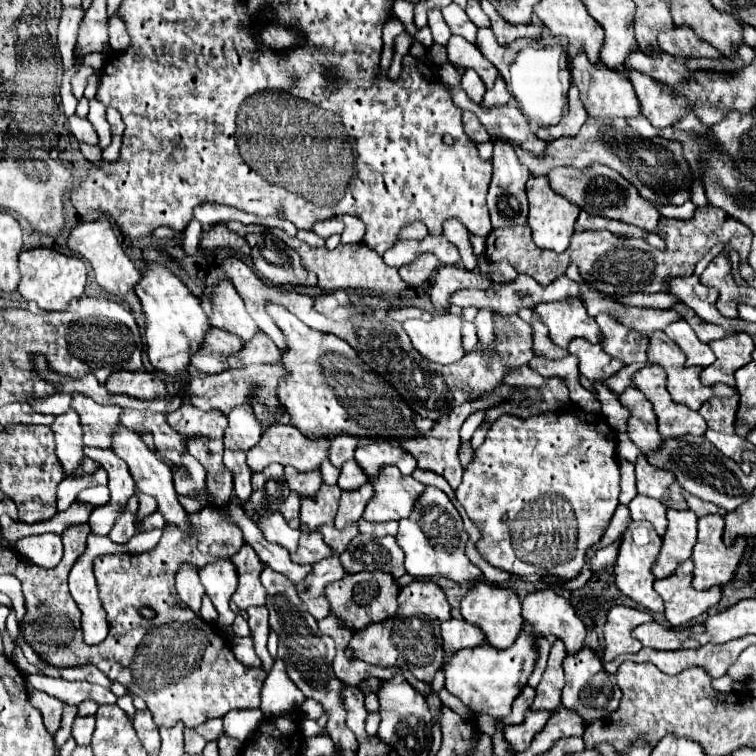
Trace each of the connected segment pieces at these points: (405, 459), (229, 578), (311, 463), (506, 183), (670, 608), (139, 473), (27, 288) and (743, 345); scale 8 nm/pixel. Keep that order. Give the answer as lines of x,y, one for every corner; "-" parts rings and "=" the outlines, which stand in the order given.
373,442
359,446
355,450
355,460
369,478
373,478
385,464
395,464
403,474
411,474
417,468
417,460
393,442
=
217,558
215,562
199,568
199,580
205,586
205,592
218,612
218,624
231,626
235,620
235,614
229,608
229,600
237,590
235,564
229,558
=
273,424
263,432
263,438
259,440
259,444
247,452
247,464
253,472
263,470
271,462
279,462
283,466
295,466
297,470
317,470
319,464
327,458
327,450
329,450
327,438
311,440
291,424
=
495,138
493,140
495,154
493,154
493,180
489,186
487,194
487,204
489,204
489,214
493,226
511,226
511,224
525,224
527,222
527,196
525,196
525,182
529,178
527,166
523,166
513,150
511,144
=
685,562
673,578
655,580
655,592
665,602
665,616
675,628
705,614
721,600
721,588
711,588
705,592
693,588
693,568
693,562
=
119,424
117,432
113,432
111,436
111,450
127,462
129,471
133,476
135,482
137,482
137,488
145,494
151,494
157,498
159,502
159,512
167,518
167,522
173,522
177,526
183,526
187,530
187,522
185,522
185,510
181,508
179,500
177,500
177,492
175,492
175,486
173,486
173,474
171,468
167,464
163,464
155,452
147,450
147,446
143,444
143,440
139,438
137,432
125,428
123,424
=
33,248
33,250
21,252
19,254
19,272
21,272
21,282
19,282
17,290
21,292
21,296
25,300
35,302
43,310
65,310
73,298
79,298
83,294
85,284
87,284
85,262
81,258
75,258
75,256
65,256
53,248
=
729,334
719,340
713,340
711,350
715,352
717,360
705,368
703,372
703,384
713,386
717,382
735,384
735,370
751,362
751,354
755,350
755,344
749,334

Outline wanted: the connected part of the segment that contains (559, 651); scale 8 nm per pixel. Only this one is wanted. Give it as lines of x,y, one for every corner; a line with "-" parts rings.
555,640
551,646
545,674
537,686
537,696
531,706
533,710
555,710
561,706
561,690
565,684
561,662
565,656
567,656
565,644
561,640

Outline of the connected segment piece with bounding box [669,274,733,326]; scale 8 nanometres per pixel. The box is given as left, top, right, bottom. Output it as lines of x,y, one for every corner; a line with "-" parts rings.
689,276
689,278
673,278
669,280
671,286
671,294
675,294
679,300
683,300
689,308
695,310
697,316
701,316
705,322
711,324
719,324
719,326
731,326
733,320
725,318
715,302
719,298
719,292
715,288
709,288
705,284
701,284
699,276

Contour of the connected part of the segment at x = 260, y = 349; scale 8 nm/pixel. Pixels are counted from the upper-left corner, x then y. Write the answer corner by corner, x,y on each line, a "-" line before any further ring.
261,330
243,344
243,348
237,352
239,360
243,364
277,364
279,362
279,348
275,342
263,334

